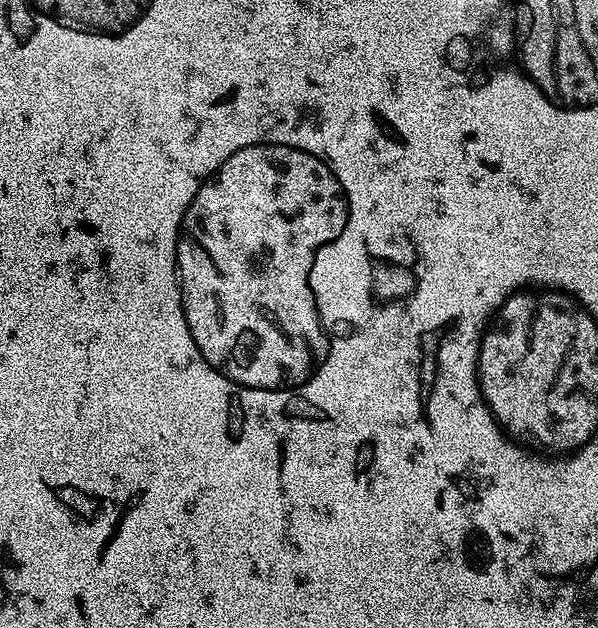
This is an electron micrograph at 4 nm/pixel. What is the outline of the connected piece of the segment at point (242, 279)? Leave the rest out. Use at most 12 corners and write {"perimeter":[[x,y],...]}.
{"perimeter":[[284,144],[197,190],[175,263],[193,342],[243,388],[317,378],[313,258],[343,184]]}

